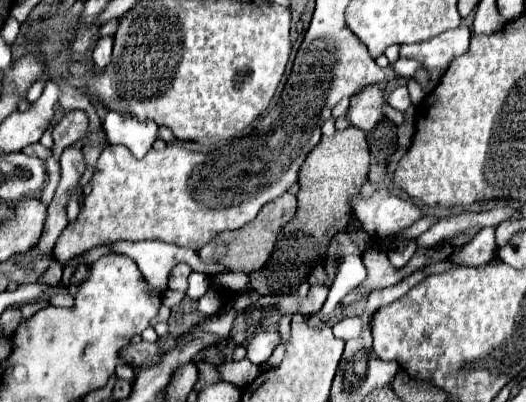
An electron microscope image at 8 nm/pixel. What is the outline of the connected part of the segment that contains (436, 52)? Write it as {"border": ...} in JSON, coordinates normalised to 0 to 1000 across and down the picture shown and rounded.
{"border":[[[876,62],[869,72],[854,72],[816,102],[785,107],[785,112],[762,112],[762,147],[793,147],[808,162],[808,172],[831,197],[838,192],[838,177],[873,137],[880,137],[892,122],[895,77]]]}

